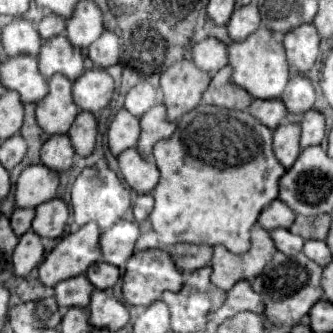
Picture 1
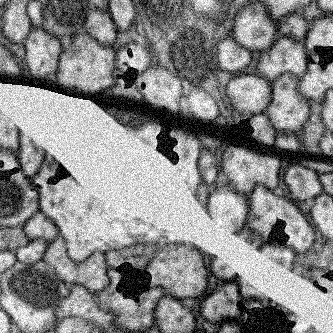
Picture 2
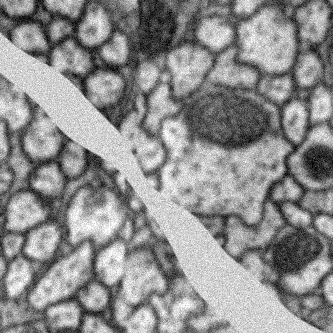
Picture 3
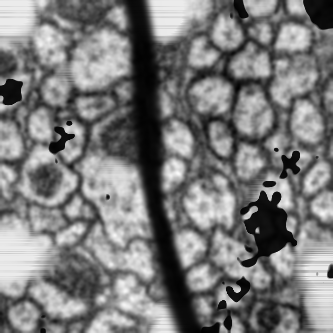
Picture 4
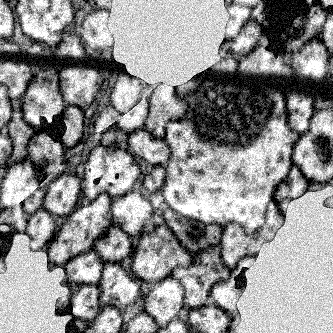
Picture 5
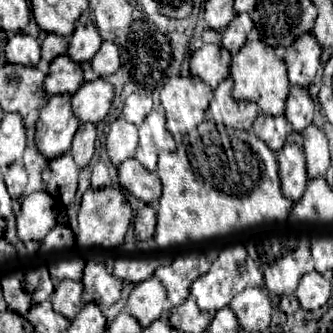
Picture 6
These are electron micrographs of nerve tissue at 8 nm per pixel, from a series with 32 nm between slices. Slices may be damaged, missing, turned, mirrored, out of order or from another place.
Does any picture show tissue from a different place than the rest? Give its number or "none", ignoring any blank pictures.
none

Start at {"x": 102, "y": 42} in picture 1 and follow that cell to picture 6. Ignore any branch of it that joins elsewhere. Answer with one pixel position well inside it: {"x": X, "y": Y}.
{"x": 107, "y": 61}

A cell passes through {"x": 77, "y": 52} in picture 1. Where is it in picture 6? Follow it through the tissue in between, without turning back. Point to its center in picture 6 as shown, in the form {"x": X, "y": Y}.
{"x": 63, "y": 77}

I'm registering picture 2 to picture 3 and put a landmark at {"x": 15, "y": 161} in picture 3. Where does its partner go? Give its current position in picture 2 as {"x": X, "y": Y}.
{"x": 317, "y": 129}

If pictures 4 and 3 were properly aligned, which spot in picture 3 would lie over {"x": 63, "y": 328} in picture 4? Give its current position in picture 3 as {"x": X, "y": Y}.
{"x": 302, "y": 300}

